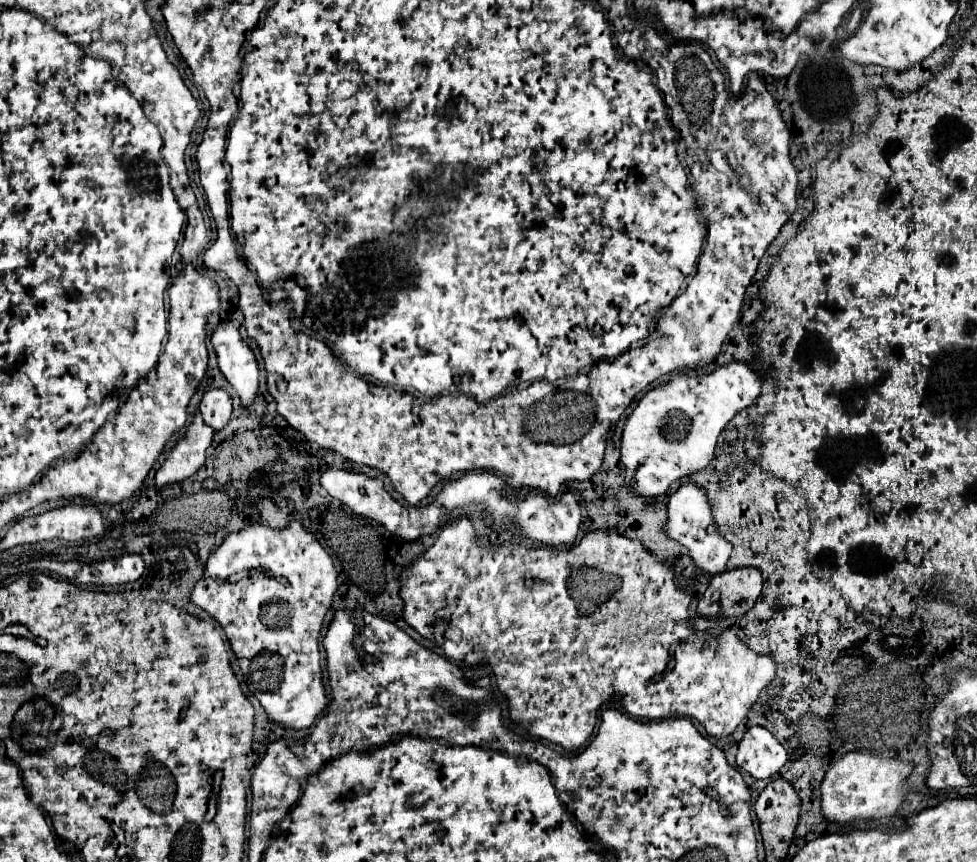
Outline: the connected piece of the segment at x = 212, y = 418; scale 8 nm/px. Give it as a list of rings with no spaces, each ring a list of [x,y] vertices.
[[[207,391],[201,401],[203,421],[213,429],[221,431],[231,419],[231,397],[225,391]]]

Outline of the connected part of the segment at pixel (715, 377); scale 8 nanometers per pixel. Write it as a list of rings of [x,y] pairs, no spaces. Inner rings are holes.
[[[739,361],[729,363],[725,367],[717,367],[707,375],[697,375],[697,373],[677,375],[667,385],[649,391],[639,401],[639,405],[629,415],[623,427],[621,463],[625,465],[625,487],[629,487],[635,495],[653,499],[667,493],[671,483],[687,479],[689,475],[709,467],[721,429],[733,419],[735,413],[749,407],[759,393],[761,393],[761,379],[753,369],[749,369],[745,363]]]

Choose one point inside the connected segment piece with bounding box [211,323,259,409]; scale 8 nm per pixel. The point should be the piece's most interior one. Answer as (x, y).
(236, 361)

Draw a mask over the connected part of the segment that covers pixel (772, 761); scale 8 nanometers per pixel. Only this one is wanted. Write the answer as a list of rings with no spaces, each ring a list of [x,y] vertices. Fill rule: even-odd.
[[[749,727],[739,741],[737,767],[755,779],[767,779],[777,773],[787,761],[787,751],[765,727]]]

